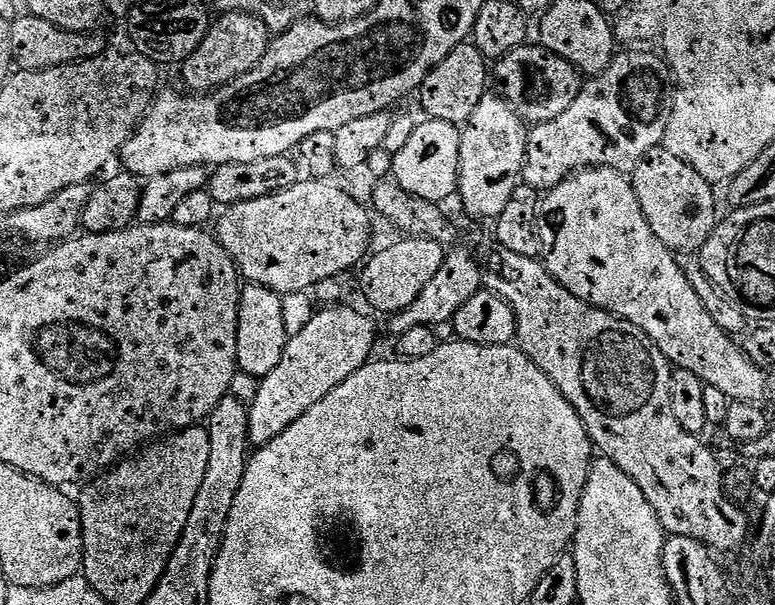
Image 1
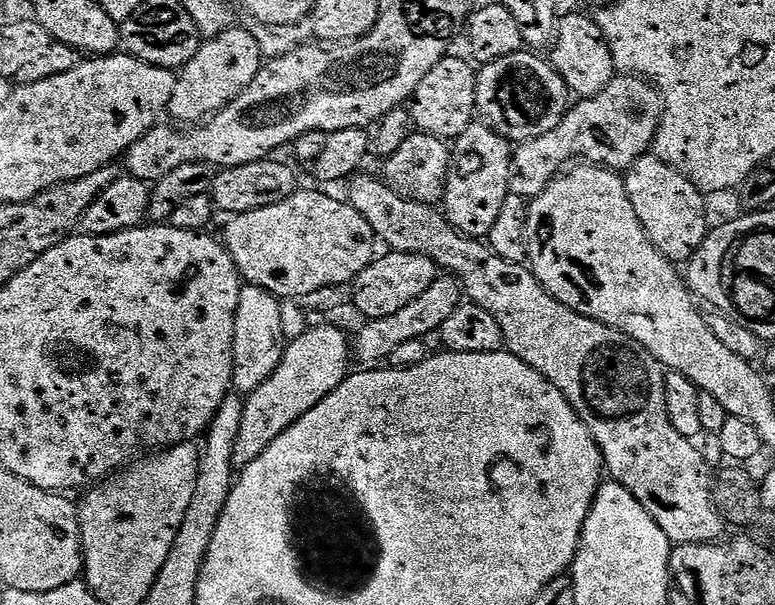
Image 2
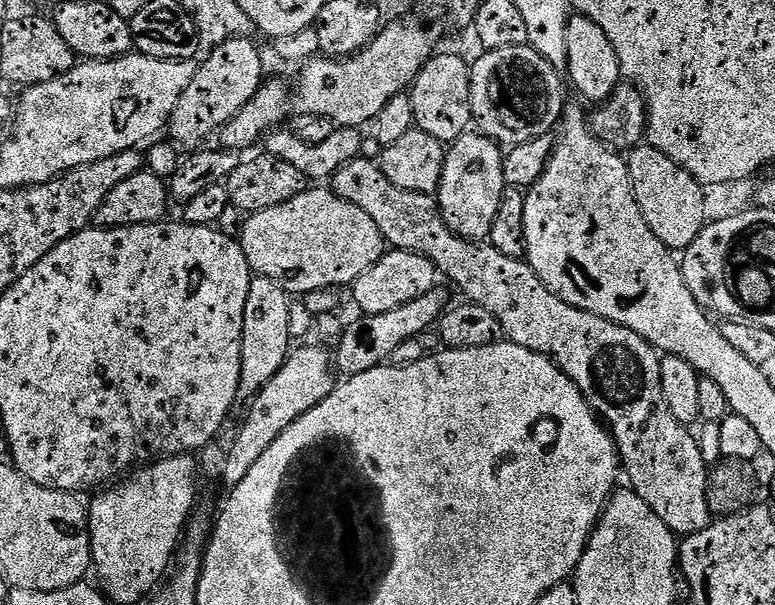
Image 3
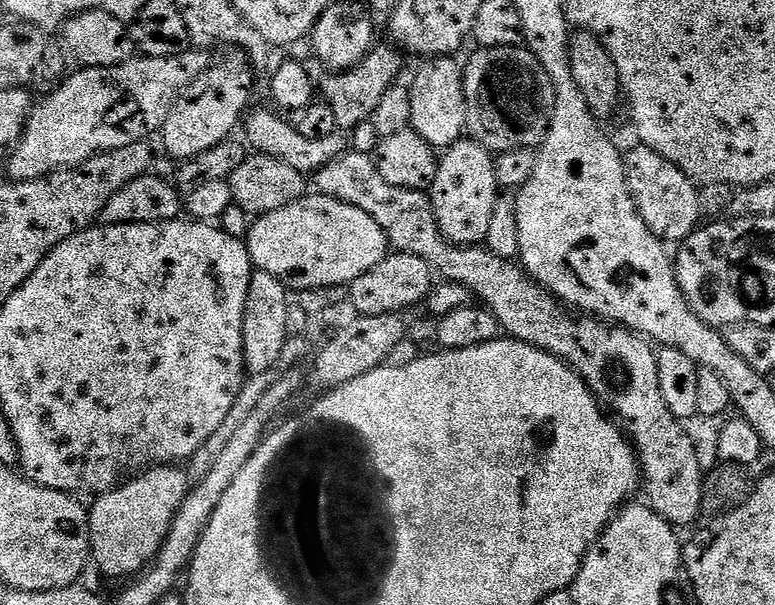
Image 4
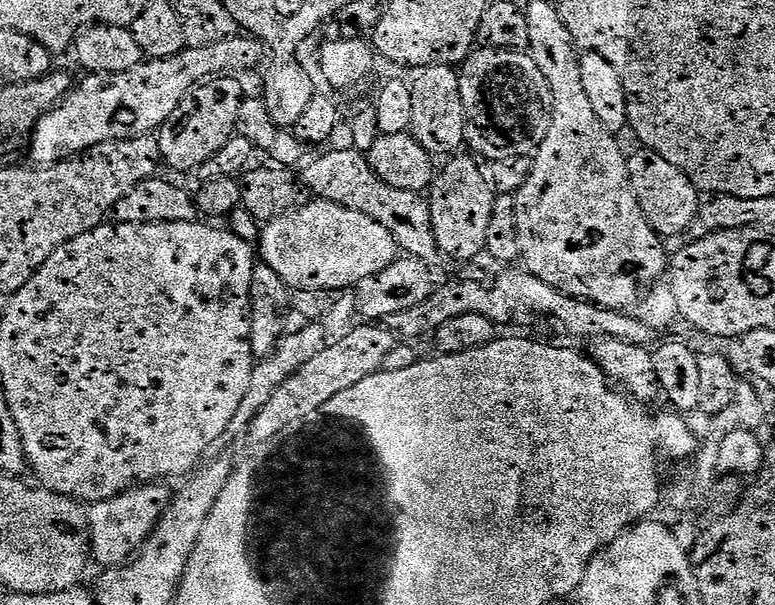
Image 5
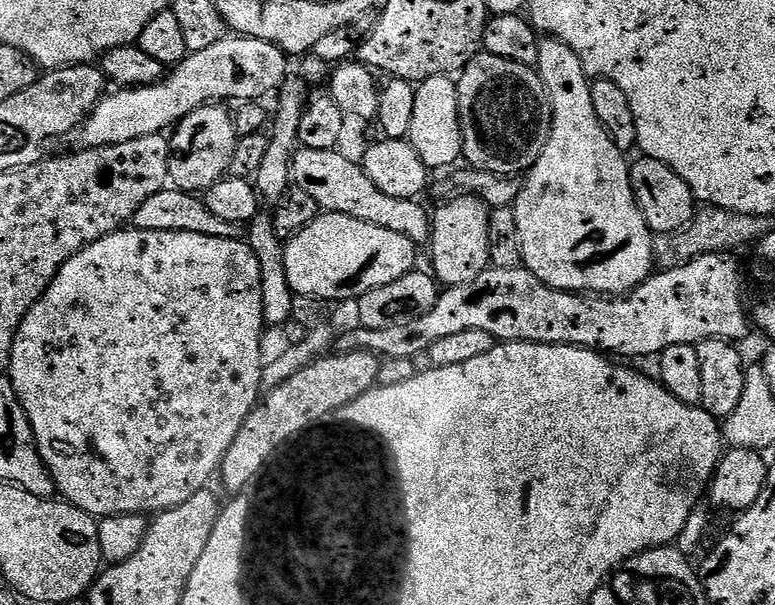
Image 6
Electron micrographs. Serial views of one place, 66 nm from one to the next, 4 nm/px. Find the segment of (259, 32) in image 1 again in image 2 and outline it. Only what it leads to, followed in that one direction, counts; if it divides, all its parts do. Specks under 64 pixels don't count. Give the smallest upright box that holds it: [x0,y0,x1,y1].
[167,26,262,125]

